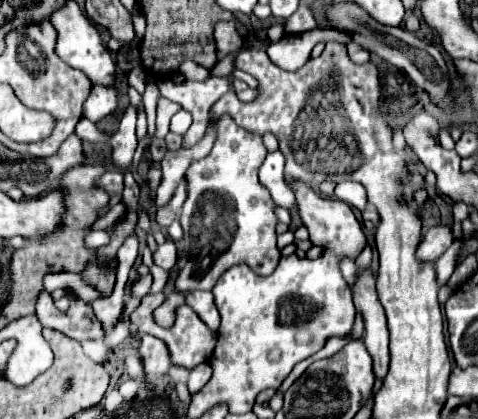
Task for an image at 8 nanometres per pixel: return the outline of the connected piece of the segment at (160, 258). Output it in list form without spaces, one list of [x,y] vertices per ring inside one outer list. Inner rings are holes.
[[[166,240],[158,250],[152,254],[152,260],[161,268],[172,268],[176,264],[176,246],[172,240]]]

